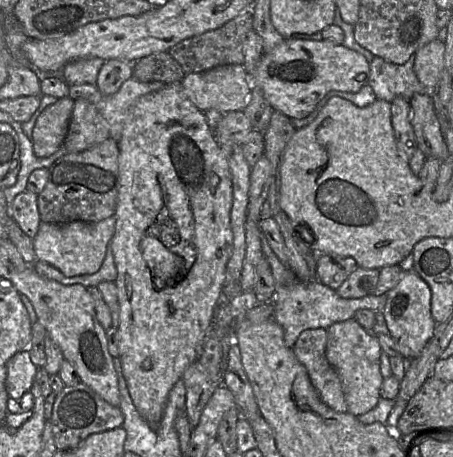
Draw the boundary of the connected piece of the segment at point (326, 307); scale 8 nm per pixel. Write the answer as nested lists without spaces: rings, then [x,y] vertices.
[[[261,231],[260,242],[274,279],[274,293],[272,295],[274,312],[272,318],[282,327],[284,342],[287,347],[292,348],[304,330],[315,328],[327,329],[335,322],[353,318],[355,312],[360,309],[372,310],[375,313],[375,325],[369,332],[376,337],[382,334],[390,335],[382,313],[386,302],[386,294],[379,296],[370,294],[362,298],[345,299],[338,296],[335,290],[325,286],[318,280],[306,283],[300,282],[294,273],[280,262]]]

